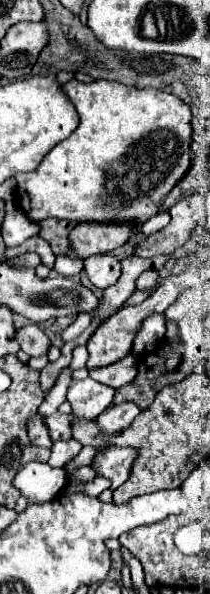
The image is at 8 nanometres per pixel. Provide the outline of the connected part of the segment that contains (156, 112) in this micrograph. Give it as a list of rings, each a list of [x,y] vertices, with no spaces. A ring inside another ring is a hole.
[[[67,81],[63,93],[79,113],[77,129],[55,145],[31,173],[19,173],[17,203],[31,221],[59,217],[69,221],[137,221],[139,225],[159,211],[163,197],[189,169],[193,115],[191,107],[175,95],[159,89],[125,87],[111,81]]]

